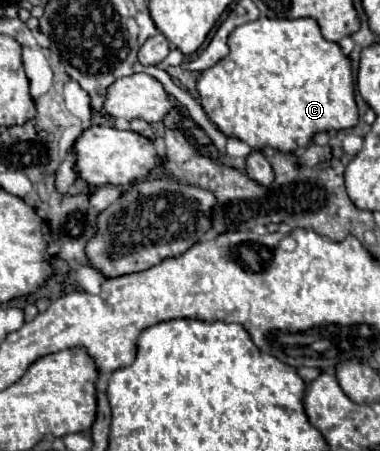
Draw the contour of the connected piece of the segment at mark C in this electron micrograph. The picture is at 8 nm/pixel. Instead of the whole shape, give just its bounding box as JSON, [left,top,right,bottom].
[197,17,359,153]

